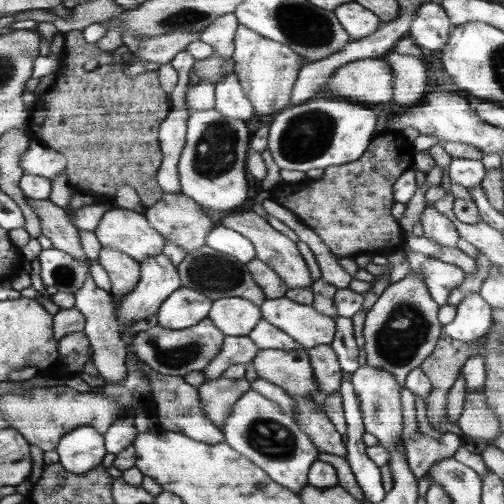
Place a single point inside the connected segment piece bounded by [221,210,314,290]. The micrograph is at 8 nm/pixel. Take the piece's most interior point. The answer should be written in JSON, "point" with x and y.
{"point":[277,250]}

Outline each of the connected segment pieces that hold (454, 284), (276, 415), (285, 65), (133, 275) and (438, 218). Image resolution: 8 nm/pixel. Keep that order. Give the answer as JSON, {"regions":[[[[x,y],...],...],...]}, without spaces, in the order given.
{"regions":[[[[405,250],[406,260],[410,265],[410,273],[420,273],[428,293],[439,304],[439,307],[448,304],[451,291],[460,286],[465,280],[463,270],[459,265],[444,263],[440,260],[430,260],[425,254]]],[[[252,389],[245,392],[232,406],[232,416],[226,421],[223,431],[232,448],[243,453],[248,460],[255,461],[278,484],[297,495],[307,486],[312,463],[321,451],[315,447],[314,441],[302,430],[300,424],[284,413],[276,402],[264,397],[263,393]]],[[[239,24],[235,32],[232,58],[235,60],[233,73],[238,77],[256,115],[272,114],[288,107],[296,79],[305,64],[304,57],[289,45]]],[[[103,247],[99,256],[100,263],[110,273],[113,293],[118,298],[126,298],[139,287],[143,280],[143,264],[123,250]]],[[[433,207],[423,210],[419,222],[422,224],[424,236],[443,247],[456,247],[459,239],[454,223]]]]}

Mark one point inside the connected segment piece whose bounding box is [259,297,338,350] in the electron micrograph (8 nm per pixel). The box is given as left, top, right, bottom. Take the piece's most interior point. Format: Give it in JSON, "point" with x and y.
{"point":[309,328]}

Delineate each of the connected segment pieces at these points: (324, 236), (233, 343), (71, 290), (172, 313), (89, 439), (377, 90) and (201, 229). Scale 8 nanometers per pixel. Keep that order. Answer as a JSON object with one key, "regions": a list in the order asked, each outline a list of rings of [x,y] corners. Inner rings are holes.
{"regions":[[[[400,134],[376,137],[376,140],[372,141],[372,148],[367,148],[368,156],[364,156],[364,160],[356,160],[356,164],[346,163],[336,165],[336,168],[327,168],[322,178],[306,181],[306,186],[298,192],[290,190],[290,184],[281,181],[271,192],[270,198],[293,212],[300,222],[316,232],[322,242],[340,260],[352,258],[354,254],[358,256],[358,252],[364,252],[364,250],[376,250],[376,253],[378,250],[386,250],[386,253],[383,253],[386,256],[398,250],[404,250],[402,234],[396,220],[390,214],[390,208],[395,203],[393,184],[405,170],[410,169],[412,164],[412,156],[414,156],[412,143],[402,138]]],[[[229,336],[224,350],[212,359],[212,362],[203,370],[207,382],[218,380],[233,364],[247,364],[256,356],[258,346],[247,336]]],[[[55,246],[44,249],[40,259],[45,285],[54,286],[59,292],[67,294],[77,294],[84,289],[90,273],[90,265],[86,262]]],[[[180,288],[160,308],[159,325],[174,330],[196,327],[211,316],[214,304],[216,301],[196,289]]],[[[88,425],[64,436],[57,451],[61,454],[61,463],[79,475],[94,471],[110,453],[105,434]]],[[[365,58],[340,66],[323,86],[332,96],[360,100],[360,102],[388,102],[392,100],[395,74],[383,58]]],[[[165,193],[158,204],[148,208],[147,217],[151,223],[164,233],[168,241],[176,241],[189,252],[207,245],[208,236],[215,229],[216,222],[206,214],[205,207],[186,193]]]]}

